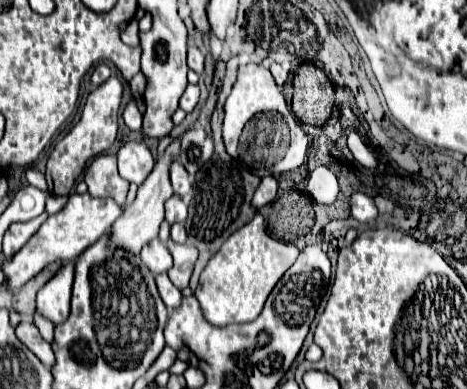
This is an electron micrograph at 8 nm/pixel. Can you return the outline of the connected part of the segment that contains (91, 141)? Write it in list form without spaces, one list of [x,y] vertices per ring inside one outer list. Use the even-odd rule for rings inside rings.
[[[110,76],[102,86],[92,90],[86,98],[82,116],[78,124],[54,146],[48,164],[46,164],[46,178],[50,184],[50,192],[56,196],[68,196],[70,190],[76,184],[76,178],[84,170],[86,162],[100,152],[106,152],[112,142],[116,140],[118,132],[118,108],[120,108],[120,98],[122,98],[122,82],[118,76]]]

